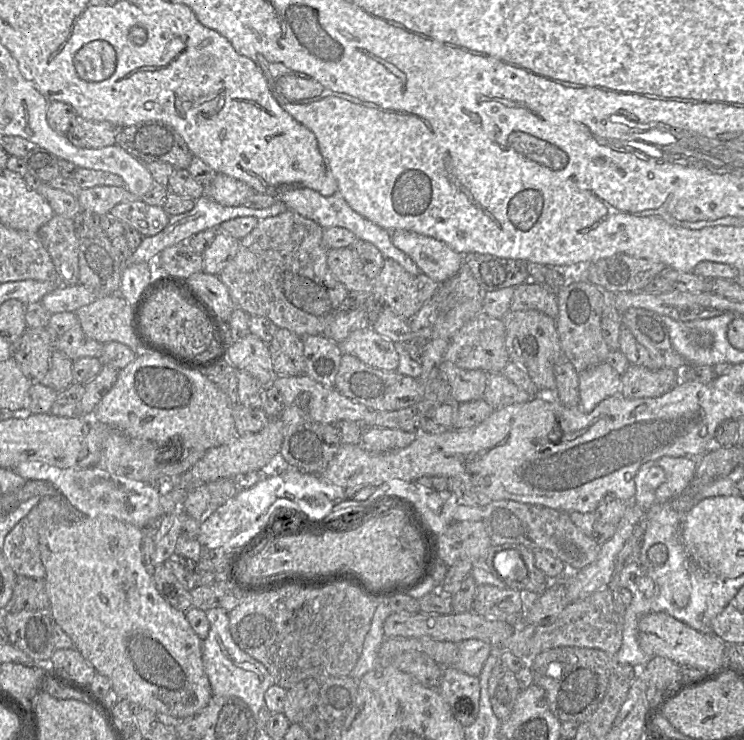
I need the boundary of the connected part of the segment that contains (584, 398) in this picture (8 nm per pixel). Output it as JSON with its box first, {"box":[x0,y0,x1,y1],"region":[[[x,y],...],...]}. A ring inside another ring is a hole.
{"box":[579,362,621,413],"region":[[[606,362],[579,373],[579,407],[590,413],[604,399],[621,393],[621,375]]]}

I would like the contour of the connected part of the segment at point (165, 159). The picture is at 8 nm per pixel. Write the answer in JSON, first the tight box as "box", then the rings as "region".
{"box":[116,121,193,169],"region":[[[158,121],[120,128],[116,144],[144,164],[162,162],[174,169],[187,169],[193,158],[183,138]]]}

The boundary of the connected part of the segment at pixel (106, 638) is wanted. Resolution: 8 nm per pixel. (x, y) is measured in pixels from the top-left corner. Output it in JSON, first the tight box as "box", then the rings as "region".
{"box":[39,516,212,718],"region":[[[84,516],[78,522],[61,524],[48,529],[39,541],[40,558],[45,567],[45,589],[50,600],[49,613],[55,624],[71,638],[74,647],[92,665],[95,671],[106,676],[112,689],[122,700],[127,700],[133,707],[143,707],[155,713],[169,715],[175,718],[185,718],[197,714],[207,706],[212,690],[204,672],[202,653],[203,640],[194,632],[186,618],[185,612],[170,605],[157,590],[151,570],[146,566],[141,551],[144,529],[124,523],[106,516]]]}

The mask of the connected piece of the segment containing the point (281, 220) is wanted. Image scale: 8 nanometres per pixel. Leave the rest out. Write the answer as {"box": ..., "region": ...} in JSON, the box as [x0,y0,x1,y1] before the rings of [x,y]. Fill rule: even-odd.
{"box":[218,209,349,337],"region":[[[290,209],[259,220],[257,226],[240,240],[235,258],[218,274],[236,308],[242,309],[249,316],[265,317],[278,328],[288,329],[299,337],[322,335],[349,293],[328,267],[329,250],[322,242],[323,230],[314,221]]]}

